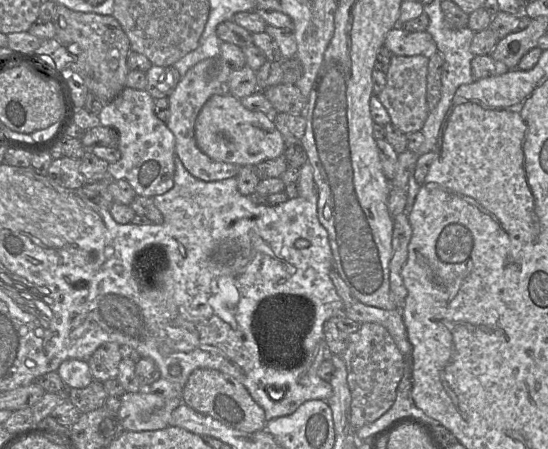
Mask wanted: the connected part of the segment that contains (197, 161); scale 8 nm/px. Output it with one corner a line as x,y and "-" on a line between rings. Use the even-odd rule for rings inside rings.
220,56
204,59
181,77
168,96
169,119
166,125
175,136
175,156
180,158
192,176
202,181
213,182
236,177
241,169
235,164
212,160
199,149
195,139
195,121
201,108
213,95
228,93
228,79
232,71
231,66

